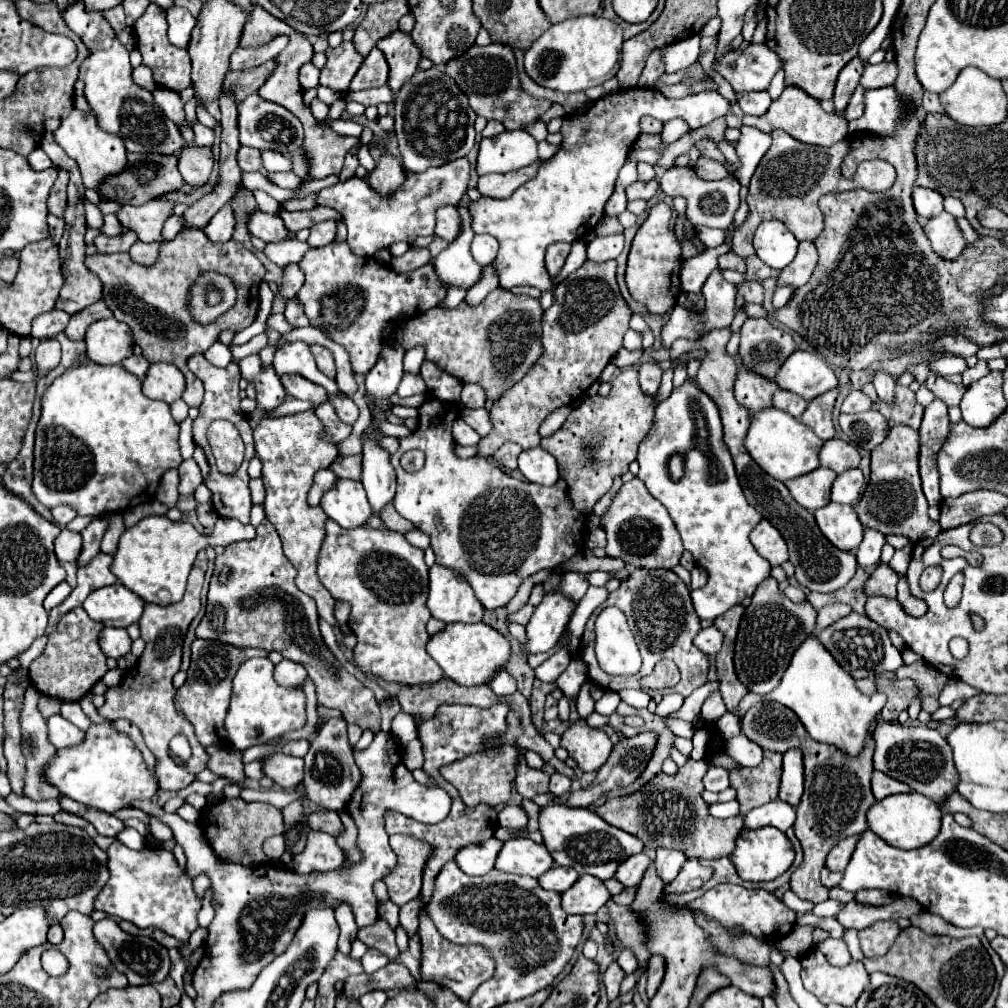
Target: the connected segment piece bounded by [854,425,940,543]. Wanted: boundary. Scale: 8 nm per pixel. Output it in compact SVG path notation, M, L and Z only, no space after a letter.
M894 425L888 433L888 439L884 439L884 443L872 451L870 483L862 499L854 505L854 511L866 529L876 529L884 535L904 535L912 543L926 537L936 537L940 533L938 521L930 521L928 517L928 501L920 487L916 455L918 431L910 429L908 425Z

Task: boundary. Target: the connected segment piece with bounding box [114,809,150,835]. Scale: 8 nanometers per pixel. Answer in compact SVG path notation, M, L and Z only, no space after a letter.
M120 809L120 811L116 811L114 815L116 815L118 819L122 819L122 821L126 821L126 819L130 819L130 817L136 817L136 819L144 821L146 827L148 827L148 833L146 833L146 835L150 835L150 817L148 817L144 811L140 811L140 809Z

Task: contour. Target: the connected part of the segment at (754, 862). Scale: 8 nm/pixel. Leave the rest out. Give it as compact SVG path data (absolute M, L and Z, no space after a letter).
M758 827L758 829L742 829L736 847L730 853L730 861L734 863L738 875L744 881L772 881L780 877L794 861L794 849L788 837L774 827Z

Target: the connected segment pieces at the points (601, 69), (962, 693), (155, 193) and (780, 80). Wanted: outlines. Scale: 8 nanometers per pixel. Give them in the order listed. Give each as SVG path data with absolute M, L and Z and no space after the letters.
M600 15L574 17L552 25L546 33L542 33L526 51L524 67L528 77L542 87L560 93L578 93L586 91L588 87L602 85L606 79L618 73L622 43L622 29L614 21L608 21Z
M950 677L944 691L940 693L940 705L952 705L956 699L968 699L972 695L978 695L974 687L966 687L966 683L960 683L960 679Z
M128 153L128 167L124 175L116 175L104 185L104 197L120 205L144 205L150 199L160 199L166 193L180 191L184 179L178 171L178 155L160 155L160 153Z
M778 71L776 75L774 75L774 79L772 79L772 83L770 83L770 87L768 87L768 93L770 93L770 97L772 99L776 99L782 91L784 91L784 71Z

